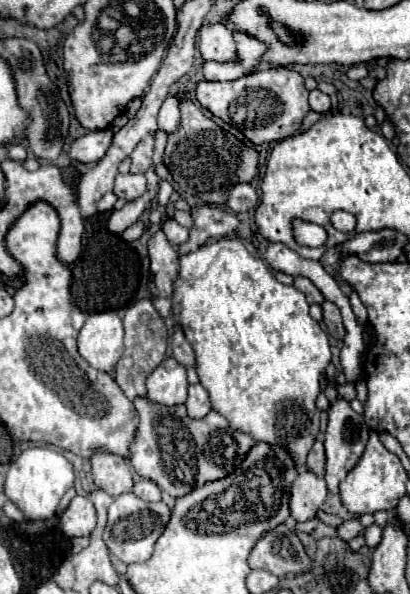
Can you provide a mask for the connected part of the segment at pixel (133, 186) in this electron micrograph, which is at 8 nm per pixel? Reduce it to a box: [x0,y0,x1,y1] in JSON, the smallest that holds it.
[113,174,147,202]

